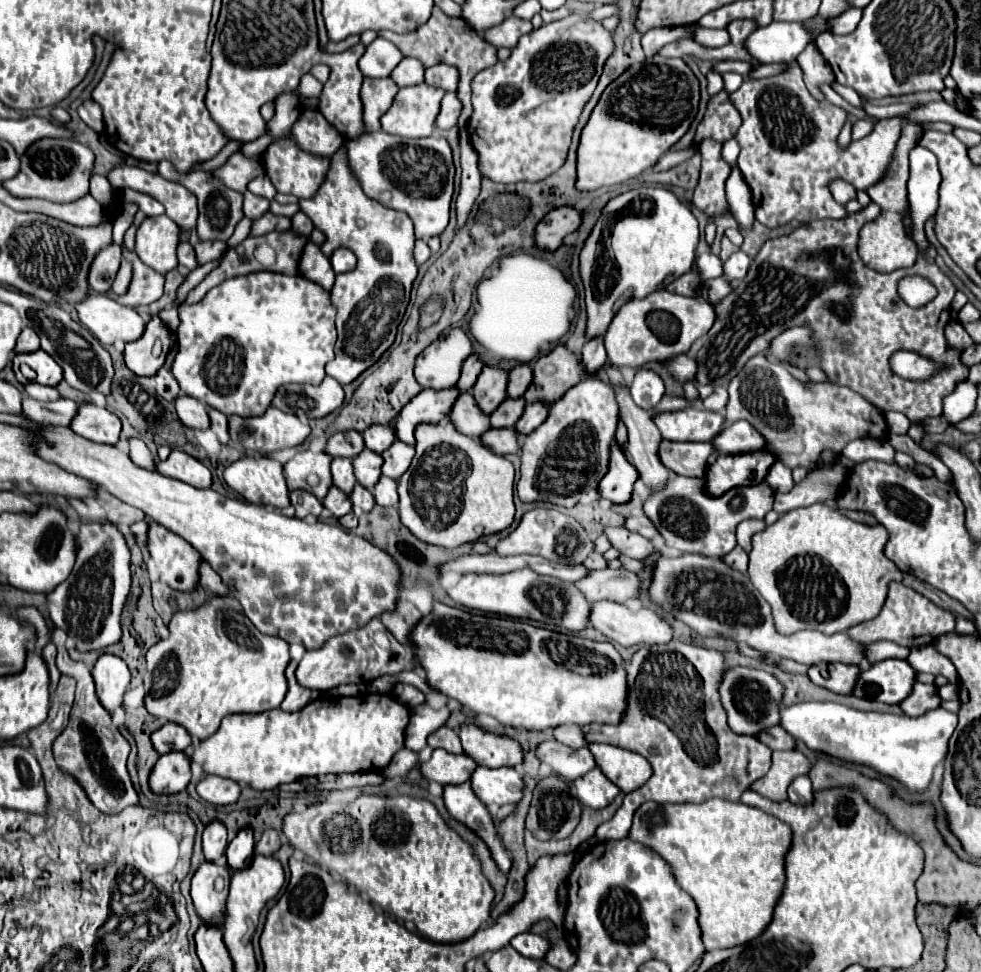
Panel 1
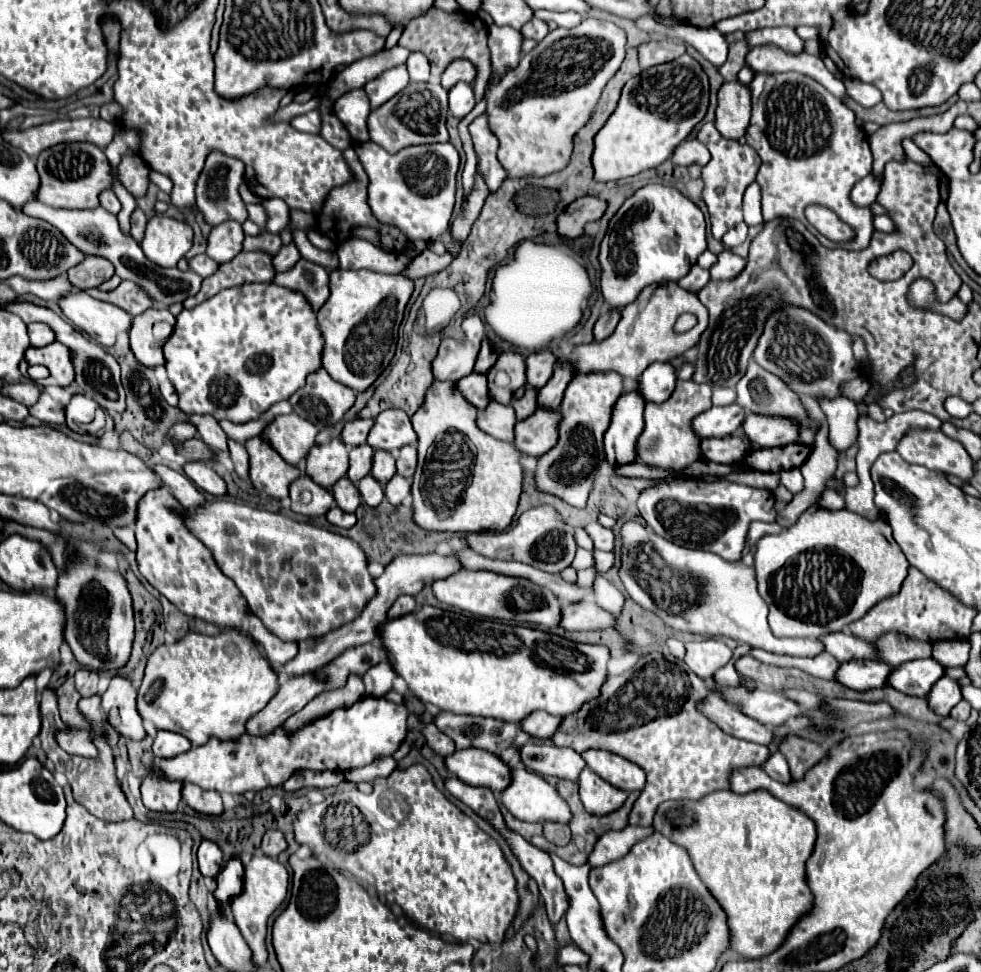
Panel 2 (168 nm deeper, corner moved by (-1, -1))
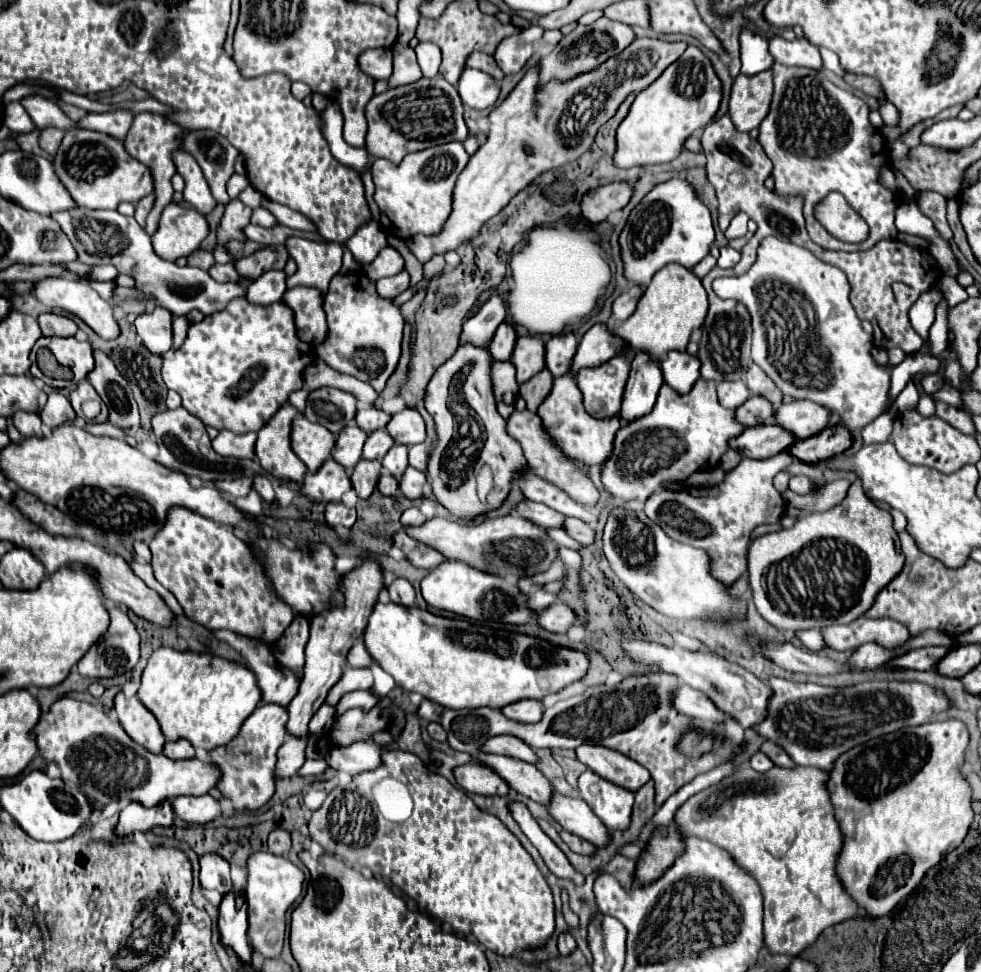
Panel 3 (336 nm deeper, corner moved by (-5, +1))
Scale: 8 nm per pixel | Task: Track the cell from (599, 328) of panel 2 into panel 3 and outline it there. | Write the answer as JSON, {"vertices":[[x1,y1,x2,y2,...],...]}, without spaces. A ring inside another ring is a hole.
{"vertices":[[631,286,627,292,623,292,615,302,613,302,613,318,617,322,625,322,633,312,635,312,635,306,639,302,639,298,643,296,645,288,643,286]]}

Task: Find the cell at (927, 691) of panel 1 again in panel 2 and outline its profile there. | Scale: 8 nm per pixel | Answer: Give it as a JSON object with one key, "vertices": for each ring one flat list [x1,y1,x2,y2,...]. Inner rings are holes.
{"vertices":[[939,678,939,682,935,682,935,686,931,688,931,692,925,696,929,708,939,714,939,716,949,716,949,710,961,700,961,692,959,692,959,684,953,678]]}

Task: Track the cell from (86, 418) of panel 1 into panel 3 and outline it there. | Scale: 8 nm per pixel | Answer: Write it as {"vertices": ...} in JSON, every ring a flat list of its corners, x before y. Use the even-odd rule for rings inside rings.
{"vertices":[[81,382,73,392,71,392,71,404,77,412,77,416,83,418,83,404,87,400,99,400,99,394,95,392,95,388,91,388,89,382]]}

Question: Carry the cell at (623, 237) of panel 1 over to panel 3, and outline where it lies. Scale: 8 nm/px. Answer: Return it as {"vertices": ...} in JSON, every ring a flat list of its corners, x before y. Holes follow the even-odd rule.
{"vertices":[[679,178,657,184,631,212,627,226,619,236,625,276,641,286,647,286,653,274,665,264,677,262,685,268,693,268,707,254,715,238,713,222,707,206,697,196,695,188]]}

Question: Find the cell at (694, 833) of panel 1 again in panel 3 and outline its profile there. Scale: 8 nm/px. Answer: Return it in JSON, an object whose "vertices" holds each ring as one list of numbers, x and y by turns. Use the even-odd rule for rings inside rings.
{"vertices":[[739,766,735,776,691,796,677,810,677,822,681,822,687,836,697,836,727,848,727,852,733,854,751,876,755,876,765,898,765,946,775,954,801,954,815,944,825,928,855,916,859,910,859,904,847,894,837,876,837,858,843,848,843,836,835,820,835,808,829,800,827,776,829,772,807,766,775,766,765,774,759,774,749,766]]}

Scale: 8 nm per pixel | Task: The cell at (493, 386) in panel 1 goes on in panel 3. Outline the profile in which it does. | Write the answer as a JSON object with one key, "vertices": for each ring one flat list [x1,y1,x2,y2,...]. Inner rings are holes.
{"vertices":[[523,336,517,340,511,362,517,368,517,382,523,384,545,368,545,342,537,336]]}

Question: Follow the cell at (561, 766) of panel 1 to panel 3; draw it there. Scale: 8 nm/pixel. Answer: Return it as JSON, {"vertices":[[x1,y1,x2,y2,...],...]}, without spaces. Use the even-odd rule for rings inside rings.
{"vertices":[[493,736,491,740,487,740,487,744,483,744,481,752,485,754,503,754,503,756,511,756,511,758,519,758,525,760,529,764,537,762,537,756,533,752,531,746,527,746,523,740,515,738,515,736]]}

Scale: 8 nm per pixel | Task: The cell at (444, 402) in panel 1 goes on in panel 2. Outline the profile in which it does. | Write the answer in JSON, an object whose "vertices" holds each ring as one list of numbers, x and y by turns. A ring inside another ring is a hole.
{"vertices":[[469,374,465,378,461,378,455,386,459,386,459,392,463,394,463,398,467,398,467,402,471,402,471,406,475,406,477,410,483,410,489,404,489,394,487,394,487,376,485,374]]}

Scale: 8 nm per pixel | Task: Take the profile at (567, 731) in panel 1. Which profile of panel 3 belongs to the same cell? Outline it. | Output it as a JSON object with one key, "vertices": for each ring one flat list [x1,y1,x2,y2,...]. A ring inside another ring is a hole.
{"vertices":[[517,700,515,704,507,704,507,708,501,708,501,712,515,722,539,722,543,714,537,700]]}

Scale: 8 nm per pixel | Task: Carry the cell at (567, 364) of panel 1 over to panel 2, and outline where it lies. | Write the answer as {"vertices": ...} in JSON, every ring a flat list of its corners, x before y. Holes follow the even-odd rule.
{"vertices":[[675,282,653,284,653,286,647,286,637,296,635,302,631,302,627,308,621,310,621,320,615,332,607,340,591,342,591,344,577,344,573,346,569,356,557,358,557,364,575,362,575,376,587,374,587,372,615,370,623,378,637,380,649,364,669,362,681,356,685,350,693,348,699,342,705,328,707,328,707,308,699,302,697,294,679,288],[681,314,695,314,697,324,691,330,677,334,673,332,673,324]]}

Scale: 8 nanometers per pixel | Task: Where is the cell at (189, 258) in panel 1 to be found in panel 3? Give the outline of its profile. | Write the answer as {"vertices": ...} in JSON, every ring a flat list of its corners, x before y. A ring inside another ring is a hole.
{"vertices":[[215,264,209,274,217,280,217,282,239,282,239,274,235,270,233,264]]}

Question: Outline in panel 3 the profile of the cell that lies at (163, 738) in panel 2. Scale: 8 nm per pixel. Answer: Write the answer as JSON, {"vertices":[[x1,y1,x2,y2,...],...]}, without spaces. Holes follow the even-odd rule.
{"vertices":[[177,740,177,742,167,742,163,754,171,760,189,760,195,758,195,748,187,740]]}

